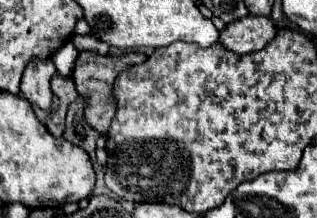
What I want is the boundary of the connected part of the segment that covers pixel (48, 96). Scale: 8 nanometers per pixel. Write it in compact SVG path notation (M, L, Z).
M52 58L46 60L32 60L22 76L20 92L26 100L32 104L38 104L40 108L48 110L52 104L52 90L50 90L50 78L56 72L56 66Z

